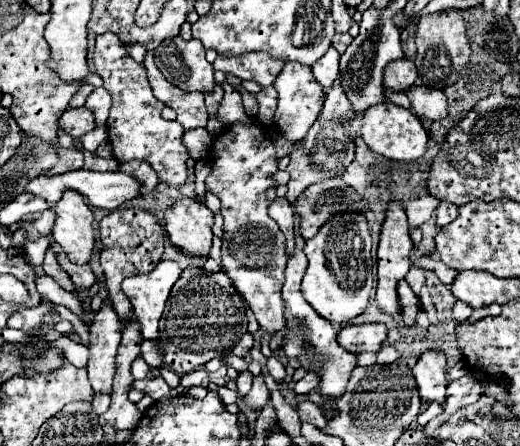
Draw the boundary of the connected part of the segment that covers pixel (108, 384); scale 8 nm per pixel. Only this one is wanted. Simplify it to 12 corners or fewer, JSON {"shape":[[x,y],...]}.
{"shape":[[106,299],[90,327],[88,379],[110,393],[122,321]]}

